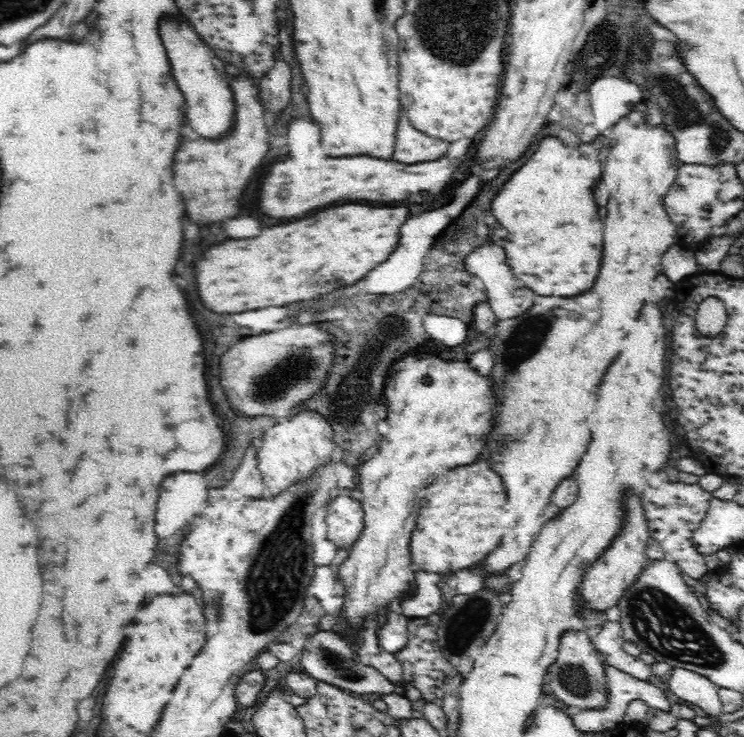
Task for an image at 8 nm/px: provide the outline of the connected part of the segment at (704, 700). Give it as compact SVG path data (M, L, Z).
M672 667L669 690L678 698L699 706L708 716L717 718L724 713L717 686L706 676L680 667Z

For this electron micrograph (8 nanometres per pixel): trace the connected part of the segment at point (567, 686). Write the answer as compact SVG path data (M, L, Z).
M568 629L559 635L557 657L549 666L546 675L546 688L554 692L566 704L572 704L575 710L603 709L607 705L606 675L603 654L590 642L591 632Z

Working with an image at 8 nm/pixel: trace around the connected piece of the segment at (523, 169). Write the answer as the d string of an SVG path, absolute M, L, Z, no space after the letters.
M544 137L528 160L504 182L492 200L492 212L498 222L508 230L508 242L518 248L504 248L506 262L510 264L514 276L532 292L542 296L574 296L588 290L596 274L599 274L602 258L598 254L598 242L602 242L601 207L594 201L593 186L603 178L601 170L601 146L606 146L605 138L598 137L588 143L570 147L556 137Z

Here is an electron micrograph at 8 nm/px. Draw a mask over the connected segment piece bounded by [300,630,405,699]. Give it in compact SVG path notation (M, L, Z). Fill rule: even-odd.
M318 631L312 635L307 635L300 651L302 669L316 681L331 684L346 692L356 692L356 697L364 699L392 693L405 695L405 689L402 685L391 682L373 666L358 662L352 646L340 637L339 631Z

